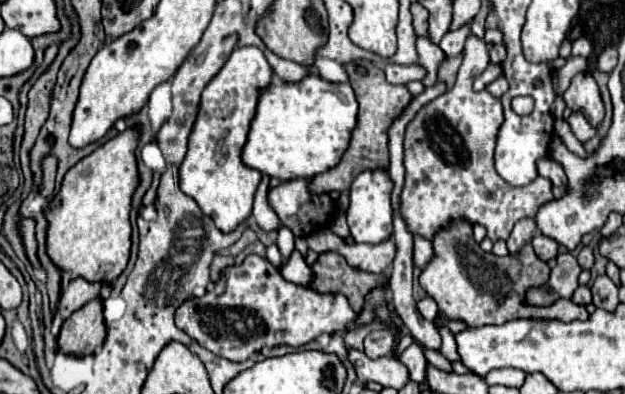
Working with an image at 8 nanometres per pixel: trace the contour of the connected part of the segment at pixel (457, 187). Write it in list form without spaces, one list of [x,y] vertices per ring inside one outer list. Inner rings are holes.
[[[469,35],[463,63],[453,89],[427,103],[407,125],[405,133],[405,185],[401,193],[403,219],[411,233],[427,239],[451,219],[467,217],[487,229],[491,241],[507,239],[513,225],[523,217],[533,217],[537,209],[553,199],[551,181],[537,177],[525,187],[507,185],[493,167],[495,133],[503,123],[501,101],[489,91],[473,91],[473,79],[489,65],[489,51],[483,39]]]

